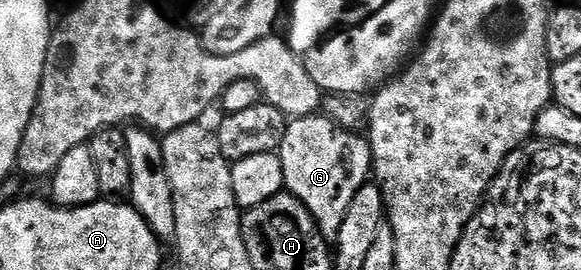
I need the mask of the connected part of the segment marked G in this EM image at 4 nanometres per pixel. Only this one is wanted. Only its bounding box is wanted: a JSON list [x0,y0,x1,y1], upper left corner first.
[277,115,372,238]

